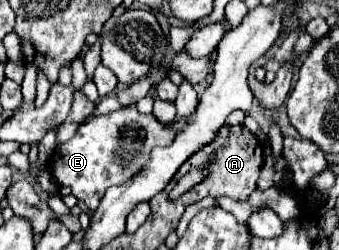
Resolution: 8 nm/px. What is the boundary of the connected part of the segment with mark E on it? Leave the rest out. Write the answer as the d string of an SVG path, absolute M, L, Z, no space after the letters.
M123 107L109 115L93 117L81 125L69 141L57 145L49 167L59 185L71 187L73 195L81 199L91 211L95 211L107 187L127 183L127 179L131 179L131 175L135 175L135 171L147 163L151 149L159 145L171 145L175 131L179 131L183 123L187 123L187 119L161 123L153 113L139 113L137 107Z

